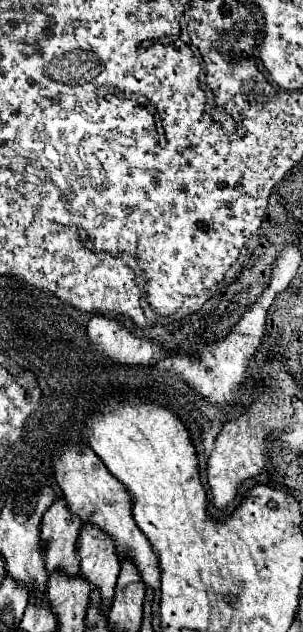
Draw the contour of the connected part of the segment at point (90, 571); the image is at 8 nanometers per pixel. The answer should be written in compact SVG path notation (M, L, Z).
M87 522L81 528L77 554L81 560L83 578L87 578L87 582L91 582L91 586L101 594L101 610L107 610L111 606L121 568L113 538L99 526Z

